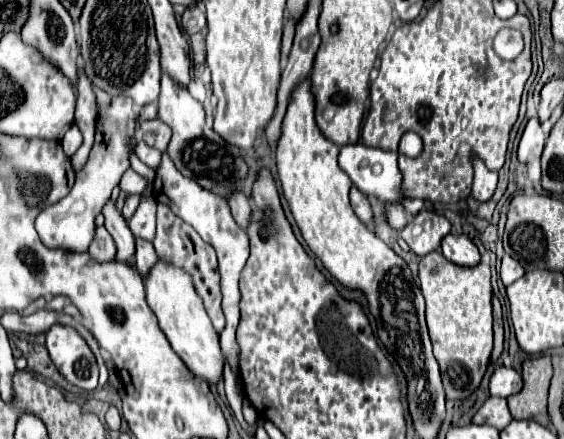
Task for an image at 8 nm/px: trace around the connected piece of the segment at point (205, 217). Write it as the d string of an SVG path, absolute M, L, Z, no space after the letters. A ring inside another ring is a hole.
M163 153L161 157L161 163L155 171L155 183L153 183L153 195L159 203L167 205L179 219L183 219L187 225L191 225L199 237L203 241L207 241L209 245L213 245L213 249L217 251L217 259L219 259L219 273L221 273L221 293L223 293L223 311L225 311L225 317L227 317L227 327L225 331L221 333L221 349L223 349L223 355L225 359L229 361L231 365L231 371L235 373L235 379L237 379L237 389L243 397L243 417L247 423L255 423L259 413L253 409L251 401L247 399L245 395L245 389L243 389L243 383L241 383L241 371L239 371L239 345L235 341L235 329L239 325L239 299L241 299L241 293L239 293L239 273L241 269L245 267L247 263L247 257L249 257L249 239L245 235L245 231L241 231L229 211L229 203L209 191L205 191L201 185L197 185L193 179L189 177L183 177L175 163L169 159L167 153Z

